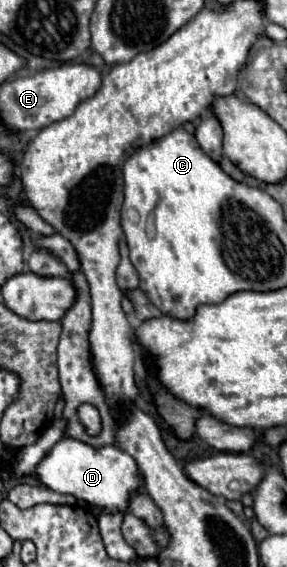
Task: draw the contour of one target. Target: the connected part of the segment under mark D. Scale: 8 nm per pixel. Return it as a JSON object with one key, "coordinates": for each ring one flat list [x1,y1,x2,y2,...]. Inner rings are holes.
{"coordinates":[[67,437,55,443,51,453,37,465,37,475,49,489,57,493,71,493,81,501,99,507,103,513,127,513,131,499,143,489,143,477,129,453,115,445,93,449]]}

